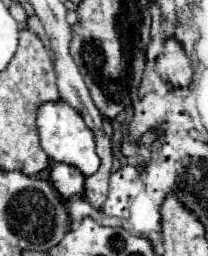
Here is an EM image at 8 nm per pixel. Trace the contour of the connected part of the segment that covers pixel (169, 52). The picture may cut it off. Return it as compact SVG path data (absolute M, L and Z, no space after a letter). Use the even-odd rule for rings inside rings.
M167 39L155 63L157 73L163 81L171 83L173 87L187 87L191 83L191 61L187 59L181 43L177 39Z

